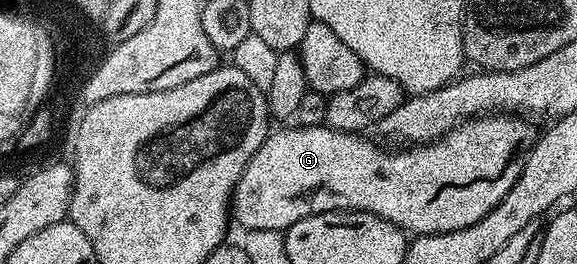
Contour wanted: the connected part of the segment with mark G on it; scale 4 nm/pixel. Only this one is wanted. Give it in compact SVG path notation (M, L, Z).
M513 114L474 116L472 120L456 124L447 135L432 144L405 146L394 156L388 156L375 141L364 140L366 137L356 132L337 132L328 126L285 126L282 132L270 131L263 146L259 146L251 162L247 162L233 191L231 216L236 223L238 220L242 224L242 229L275 230L279 233L284 233L286 228L308 216L338 210L370 212L390 220L414 237L463 230L491 214L507 190L515 186L525 159L533 148L535 131L529 124L532 123L528 119Z

